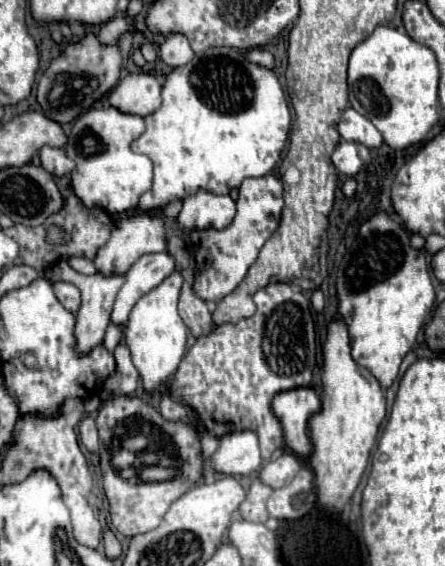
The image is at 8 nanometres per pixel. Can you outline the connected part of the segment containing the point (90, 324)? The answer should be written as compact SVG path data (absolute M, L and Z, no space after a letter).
M59 261L55 263L53 267L49 267L45 271L45 277L51 281L51 283L57 283L57 281L69 281L73 283L79 291L81 291L81 309L77 311L77 325L75 325L75 335L77 335L77 345L79 345L79 351L81 353L87 353L91 351L95 345L99 345L103 341L103 335L105 335L105 329L107 325L111 323L111 311L113 311L113 301L115 301L115 295L117 291L121 289L121 285L125 283L125 275L119 275L119 273L113 273L113 275L103 275L103 273L95 273L95 275L83 275L83 273L77 273L69 267L67 261Z

